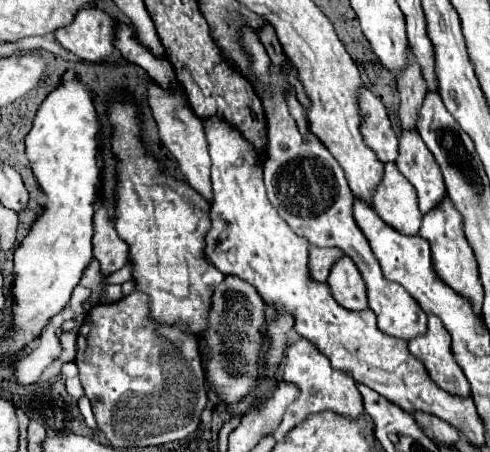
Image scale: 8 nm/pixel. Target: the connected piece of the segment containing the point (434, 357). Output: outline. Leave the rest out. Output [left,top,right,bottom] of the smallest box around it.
[409,315,469,397]

